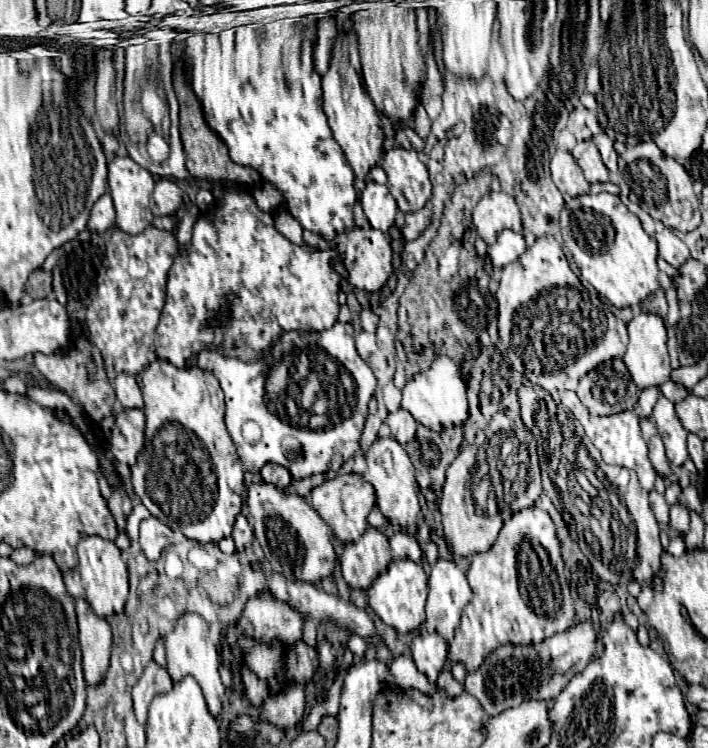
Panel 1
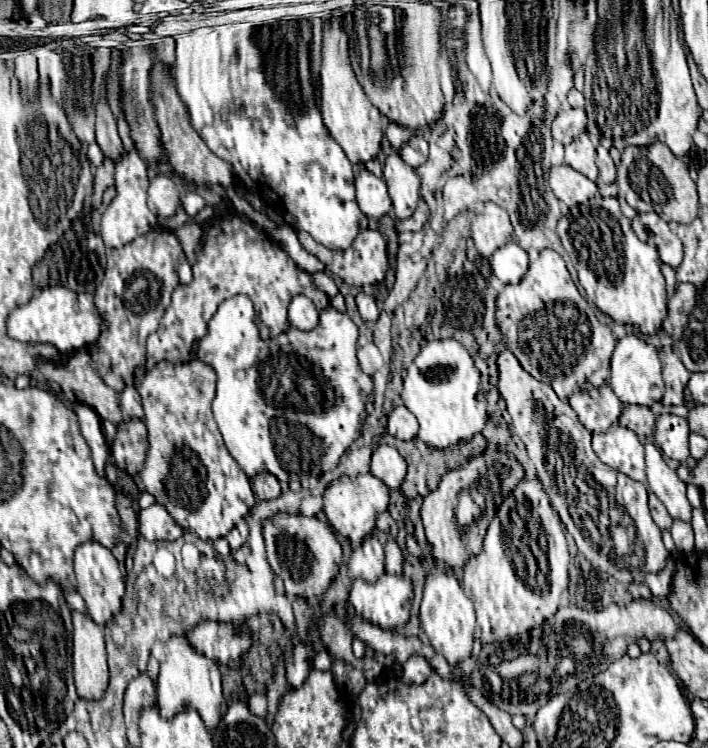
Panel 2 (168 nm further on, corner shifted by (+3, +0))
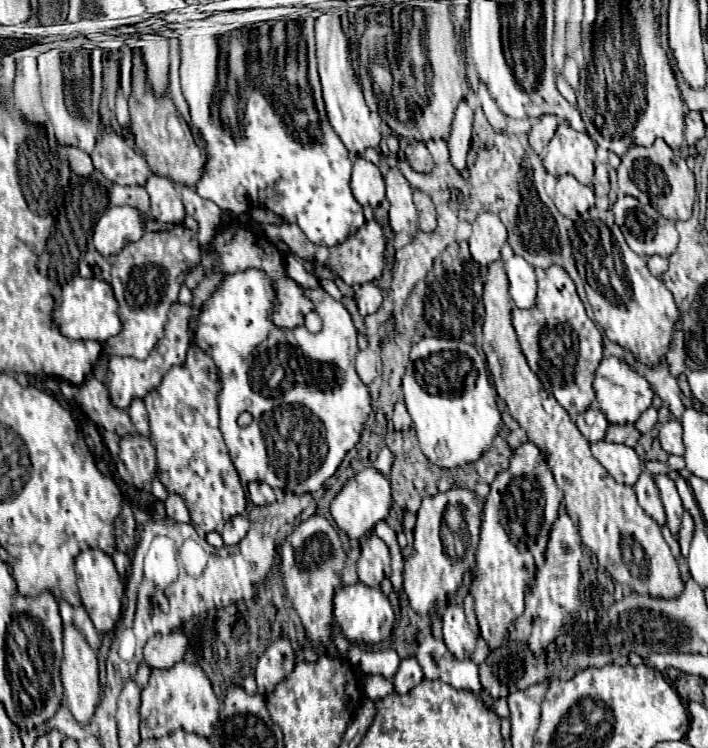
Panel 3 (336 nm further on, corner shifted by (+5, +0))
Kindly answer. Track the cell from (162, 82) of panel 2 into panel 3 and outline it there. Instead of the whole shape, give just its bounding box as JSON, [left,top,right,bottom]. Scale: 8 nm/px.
[130,50,204,186]

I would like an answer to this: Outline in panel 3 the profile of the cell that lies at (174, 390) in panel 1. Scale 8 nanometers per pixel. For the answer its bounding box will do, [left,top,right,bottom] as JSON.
[144,344,246,538]

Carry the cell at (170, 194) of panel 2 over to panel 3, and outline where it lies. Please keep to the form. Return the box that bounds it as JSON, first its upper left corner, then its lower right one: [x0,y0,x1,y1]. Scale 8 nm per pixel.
[144,174,186,224]

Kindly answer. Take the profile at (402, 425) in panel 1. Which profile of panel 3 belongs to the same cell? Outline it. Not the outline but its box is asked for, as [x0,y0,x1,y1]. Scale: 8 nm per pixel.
[392,400,412,430]

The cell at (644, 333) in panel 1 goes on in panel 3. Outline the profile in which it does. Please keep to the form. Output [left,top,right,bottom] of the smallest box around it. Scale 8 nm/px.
[594,356,654,424]

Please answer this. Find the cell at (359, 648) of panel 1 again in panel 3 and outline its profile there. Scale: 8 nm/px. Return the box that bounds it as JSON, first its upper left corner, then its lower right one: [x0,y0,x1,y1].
[348,646,400,678]

